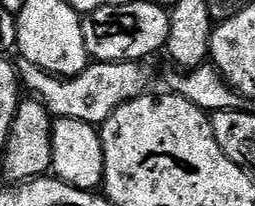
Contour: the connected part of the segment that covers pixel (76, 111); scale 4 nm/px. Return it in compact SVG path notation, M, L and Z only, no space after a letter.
M21 59L19 63L18 80L23 91L39 100L53 117L61 120L74 118L78 122L99 126L105 124L118 106L137 100L149 91L145 65L135 60L92 62L76 76L53 76L26 59Z

